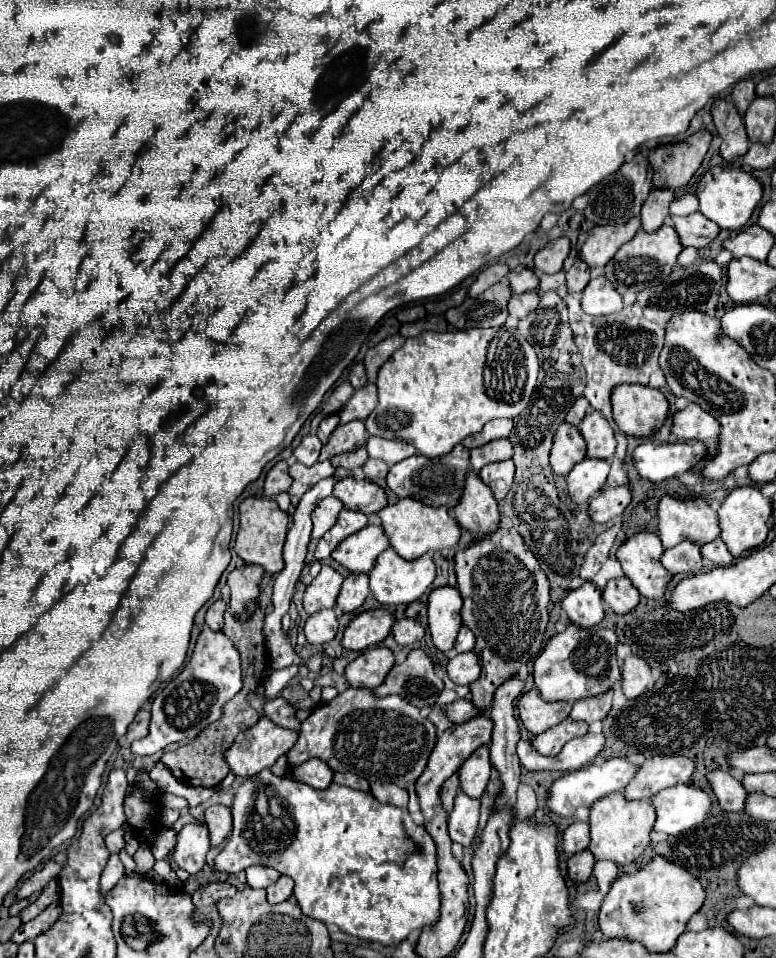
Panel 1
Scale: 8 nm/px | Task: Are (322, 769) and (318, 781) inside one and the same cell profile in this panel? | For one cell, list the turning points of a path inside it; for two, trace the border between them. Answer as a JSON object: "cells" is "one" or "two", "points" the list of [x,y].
{"cells":"one","points":[[325,781]]}

